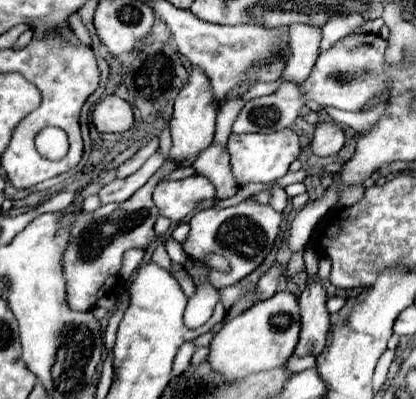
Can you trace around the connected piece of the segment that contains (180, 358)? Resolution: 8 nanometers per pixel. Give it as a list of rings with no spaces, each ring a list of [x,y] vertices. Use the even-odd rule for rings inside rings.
[[[193,341],[185,342],[178,350],[174,360],[172,369],[173,376],[180,376],[186,368],[190,365],[190,359],[192,358],[196,347]]]

